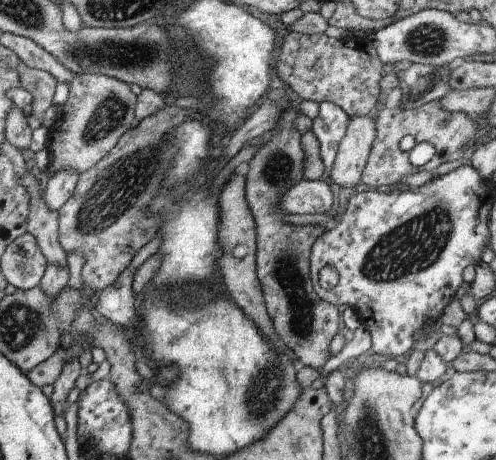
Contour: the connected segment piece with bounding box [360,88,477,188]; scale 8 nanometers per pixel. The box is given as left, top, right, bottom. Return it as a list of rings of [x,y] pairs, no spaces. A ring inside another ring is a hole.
[[[398,88],[388,90],[381,97],[380,106],[376,109],[375,136],[371,143],[369,154],[363,167],[360,182],[367,184],[369,188],[395,185],[401,176],[405,176],[419,170],[432,174],[439,164],[453,160],[453,157],[462,151],[463,144],[467,144],[475,133],[475,122],[467,118],[466,114],[445,111],[437,101],[431,101],[419,108],[402,111],[398,108],[400,91]],[[403,136],[413,136],[415,144],[428,142],[433,146],[434,152],[430,160],[420,167],[409,163],[408,150],[399,150],[399,140]]]

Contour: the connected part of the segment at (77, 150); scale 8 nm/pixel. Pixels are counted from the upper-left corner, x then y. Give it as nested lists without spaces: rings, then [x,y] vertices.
[[[76,74],[70,82],[68,97],[59,107],[49,128],[47,154],[50,161],[44,170],[49,176],[59,169],[73,169],[78,176],[101,160],[133,122],[136,96],[127,83],[105,75]]]

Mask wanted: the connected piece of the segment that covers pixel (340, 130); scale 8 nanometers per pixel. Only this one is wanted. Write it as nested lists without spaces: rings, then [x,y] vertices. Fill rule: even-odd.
[[[329,101],[318,104],[317,120],[312,120],[311,131],[319,143],[320,159],[327,168],[331,168],[338,142],[343,138],[350,118],[342,108]]]

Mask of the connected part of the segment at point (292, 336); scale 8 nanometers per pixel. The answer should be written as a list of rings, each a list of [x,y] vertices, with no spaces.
[[[291,107],[283,109],[276,118],[276,125],[270,131],[267,131],[267,136],[261,135],[254,140],[253,145],[255,143],[257,149],[247,164],[247,174],[244,176],[244,197],[256,226],[256,251],[254,254],[256,277],[274,331],[280,342],[296,354],[301,365],[318,370],[331,357],[327,352],[327,347],[331,338],[337,333],[337,326],[339,326],[337,307],[321,300],[315,294],[308,274],[308,260],[306,258],[310,255],[310,246],[325,229],[323,226],[314,228],[313,225],[283,224],[279,218],[285,213],[278,209],[278,198],[297,179],[302,178],[304,154],[300,145],[300,134],[295,129],[295,120],[300,113],[300,111]]]

